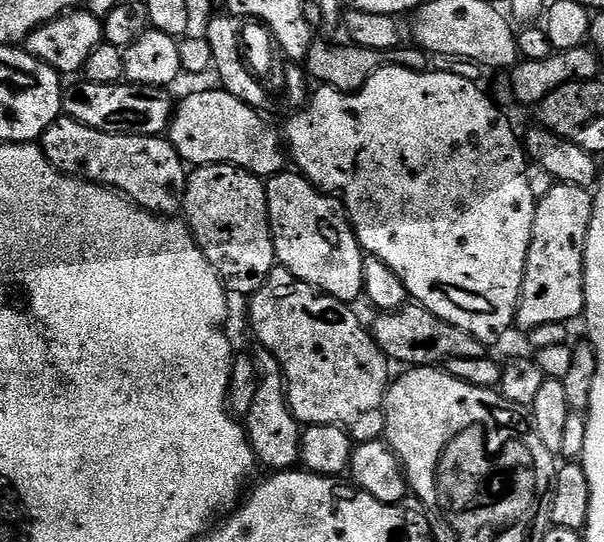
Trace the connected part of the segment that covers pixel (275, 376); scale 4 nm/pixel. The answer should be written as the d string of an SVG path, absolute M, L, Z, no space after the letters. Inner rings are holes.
M260 350L257 353L254 361L260 385L258 394L254 398L254 406L250 406L250 414L246 417L248 441L252 443L256 459L263 467L265 464L268 470L292 470L301 463L302 425L292 413L292 407L288 405L284 374L280 371L280 363L266 351Z

